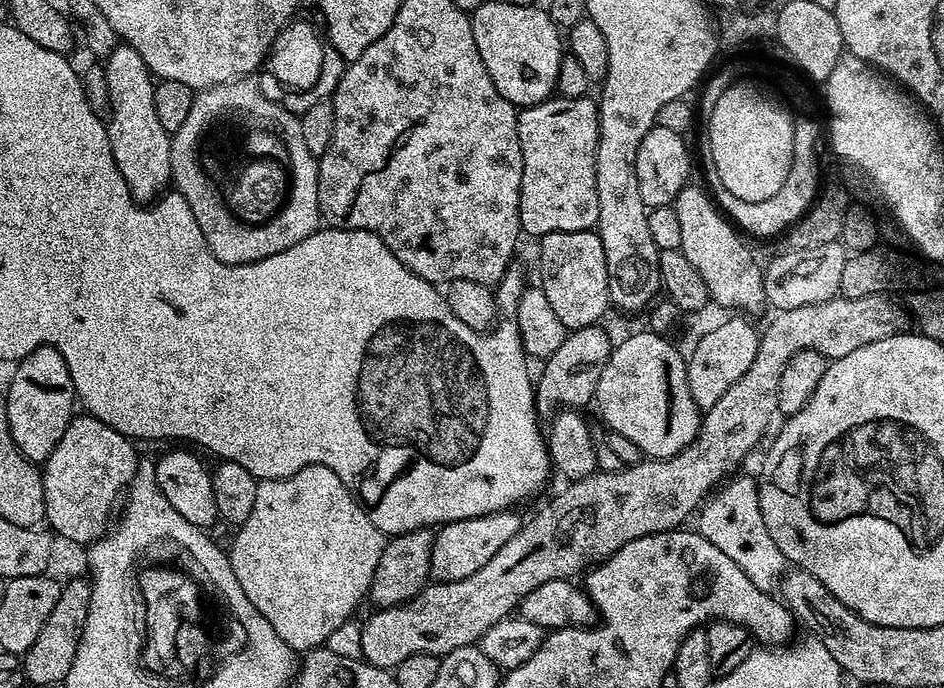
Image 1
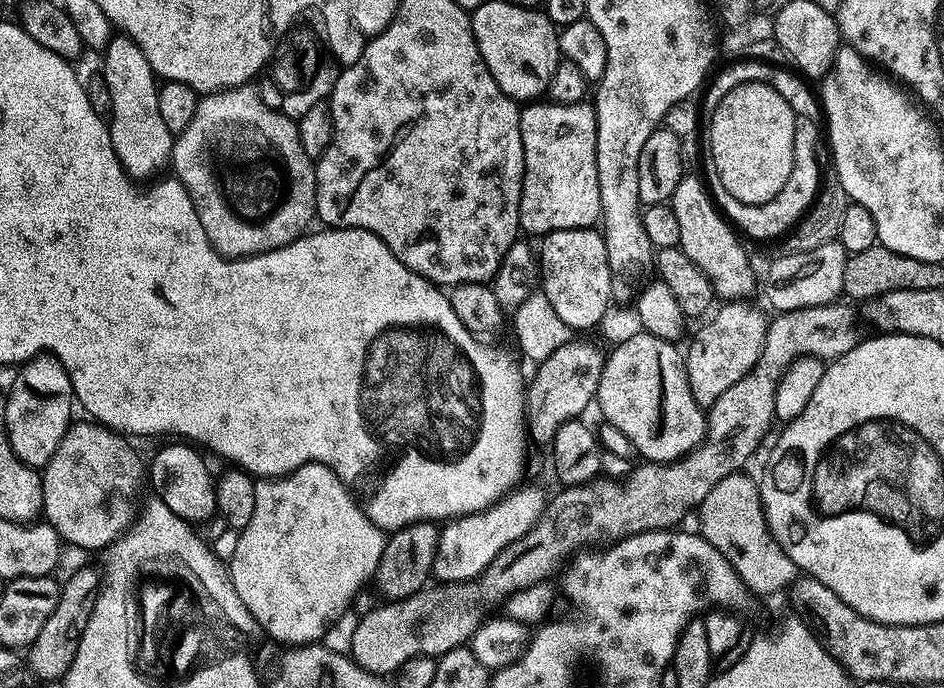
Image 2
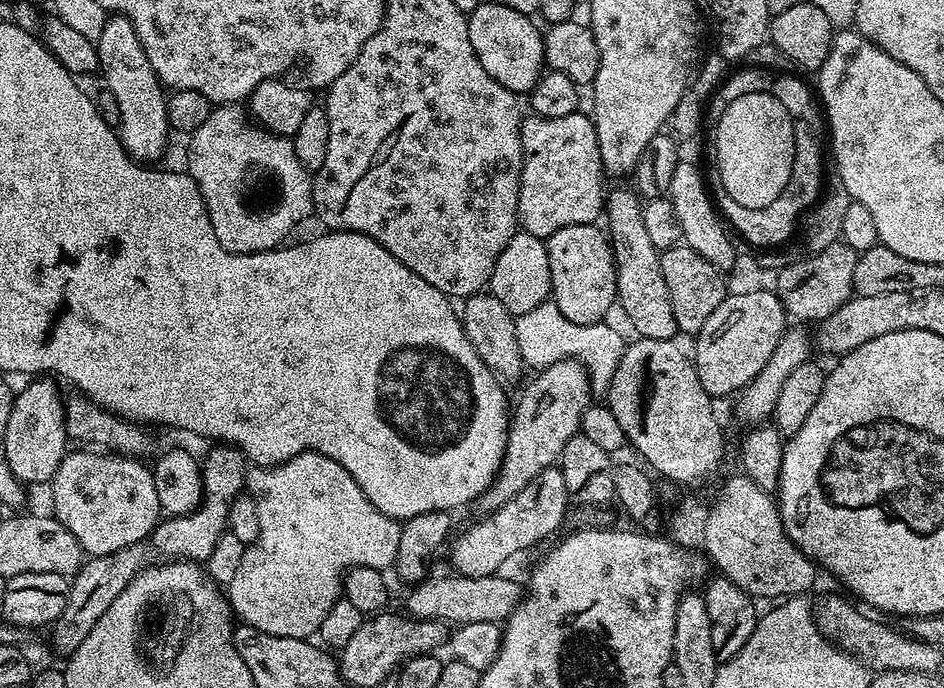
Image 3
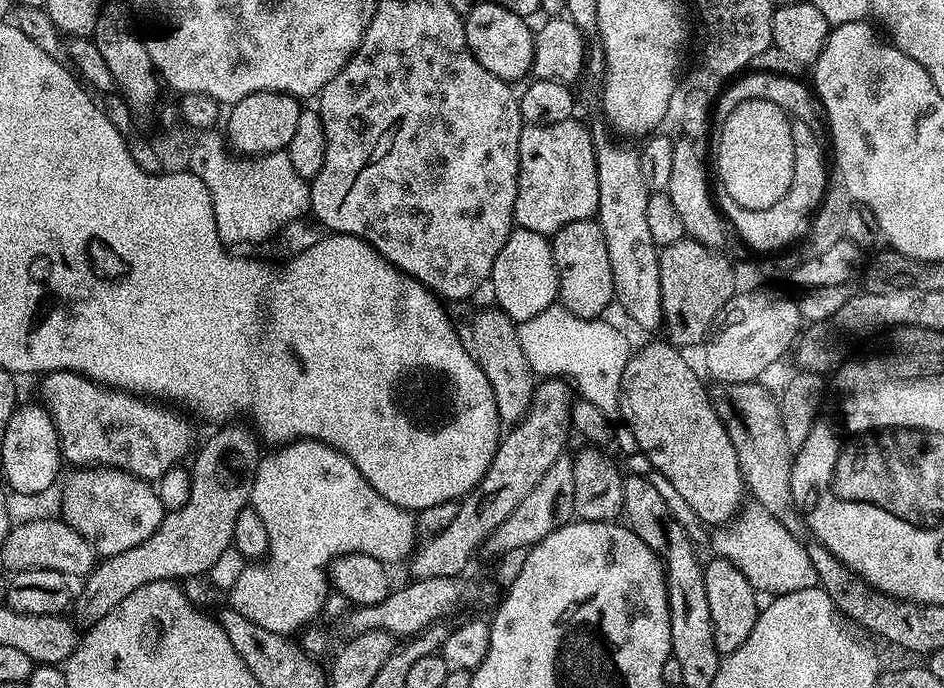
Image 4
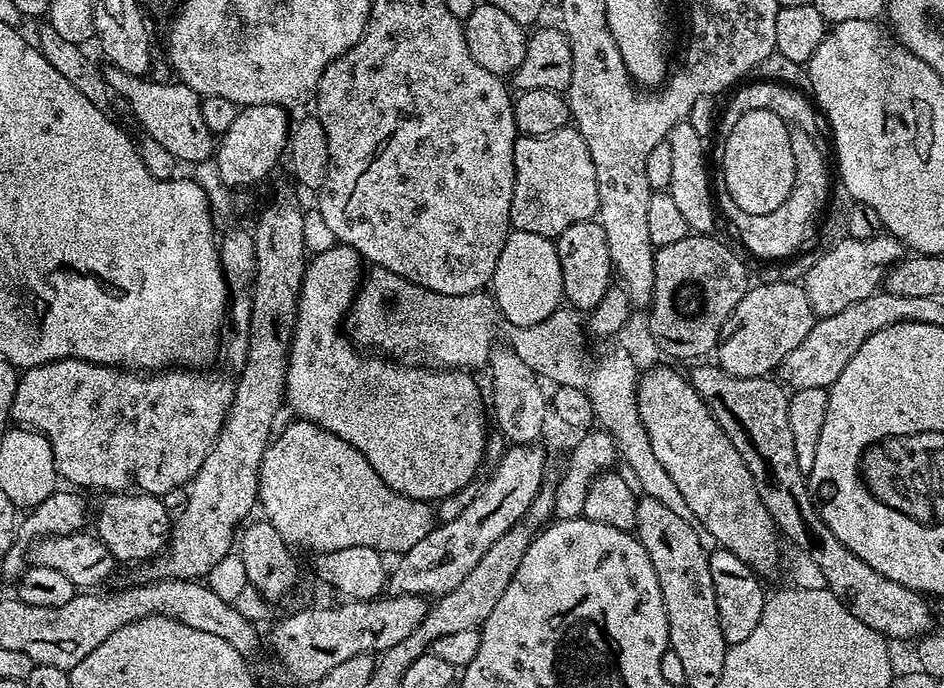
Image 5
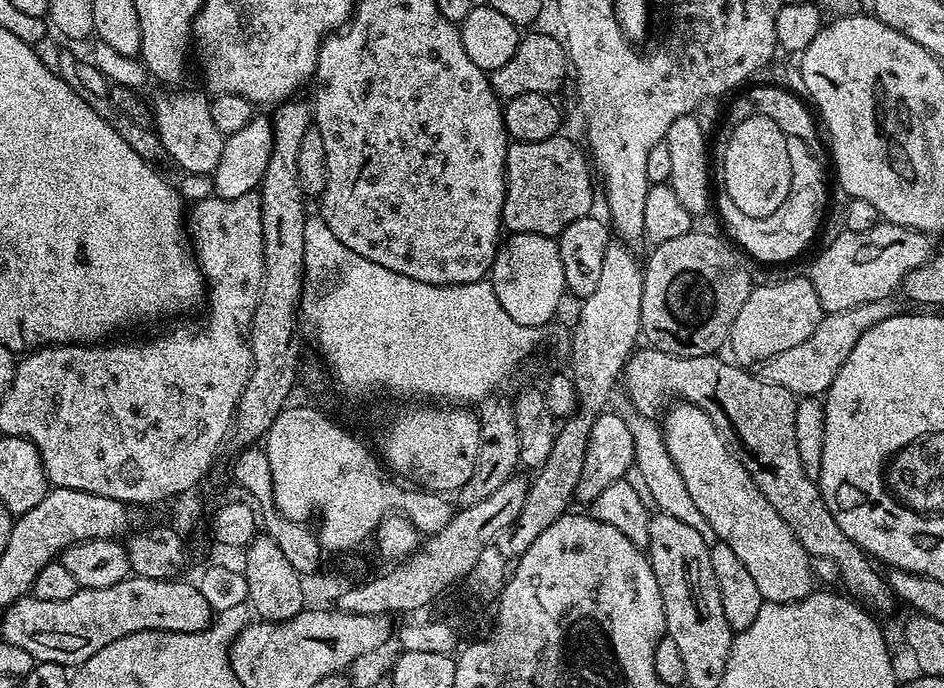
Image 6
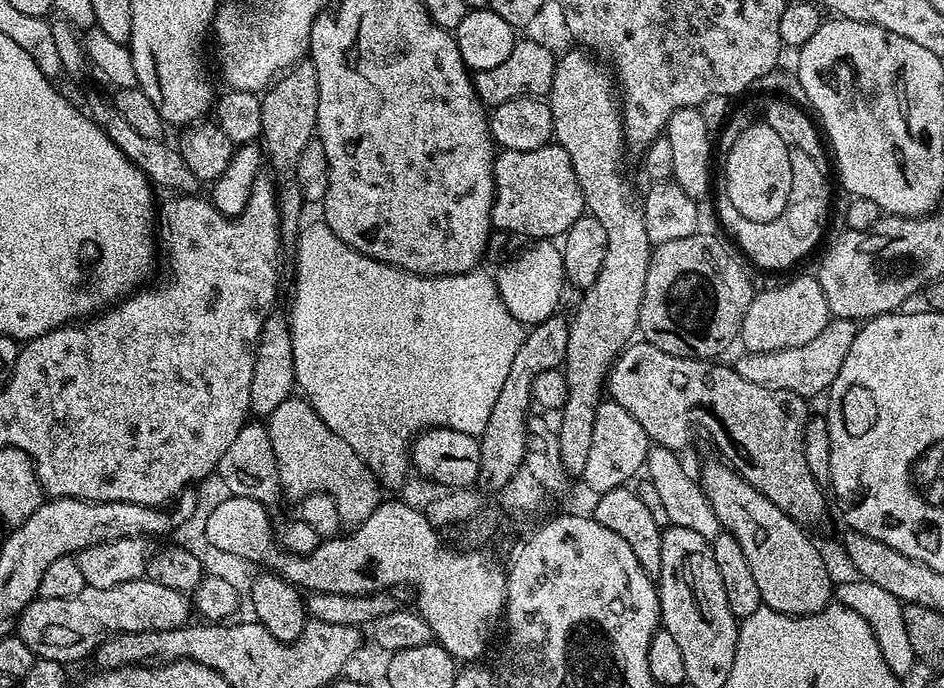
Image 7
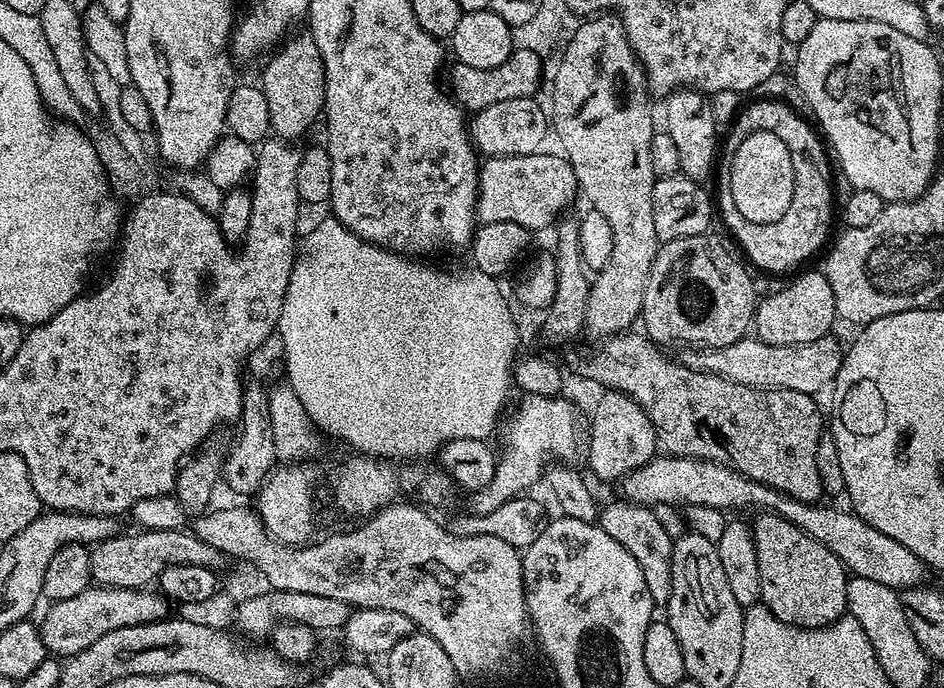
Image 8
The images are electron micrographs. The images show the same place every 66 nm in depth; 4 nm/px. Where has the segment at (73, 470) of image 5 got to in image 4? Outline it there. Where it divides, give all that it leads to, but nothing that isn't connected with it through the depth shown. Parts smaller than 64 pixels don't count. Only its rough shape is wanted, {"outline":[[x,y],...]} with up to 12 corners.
{"outline":[[50,372],[39,403],[72,466],[157,482],[193,451],[164,402]]}

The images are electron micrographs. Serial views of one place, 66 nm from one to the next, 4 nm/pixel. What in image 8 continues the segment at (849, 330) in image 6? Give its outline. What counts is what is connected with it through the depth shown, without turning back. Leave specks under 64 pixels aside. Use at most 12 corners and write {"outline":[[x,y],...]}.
{"outline":[[829,334],[774,346],[745,338],[695,367],[758,390],[820,394],[844,361]]}

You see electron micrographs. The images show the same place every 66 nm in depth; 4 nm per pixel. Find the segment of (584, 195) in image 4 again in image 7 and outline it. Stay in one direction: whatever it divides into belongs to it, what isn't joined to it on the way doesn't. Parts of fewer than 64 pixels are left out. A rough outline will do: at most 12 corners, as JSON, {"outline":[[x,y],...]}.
{"outline":[[555,142],[501,151],[492,227],[560,238],[586,212]]}

